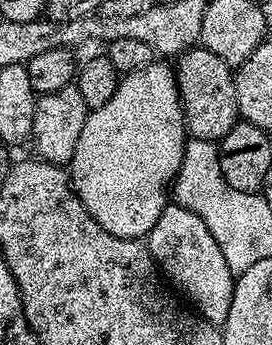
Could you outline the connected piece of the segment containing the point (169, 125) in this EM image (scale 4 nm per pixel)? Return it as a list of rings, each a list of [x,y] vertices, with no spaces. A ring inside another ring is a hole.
[[[159,62],[147,64],[121,79],[118,90],[114,90],[106,106],[89,111],[82,134],[78,134],[78,146],[74,146],[70,165],[72,188],[102,230],[118,238],[140,240],[147,237],[154,222],[158,222],[158,214],[162,214],[170,202],[172,181],[182,166],[185,143],[184,111],[180,105],[175,71]]]

